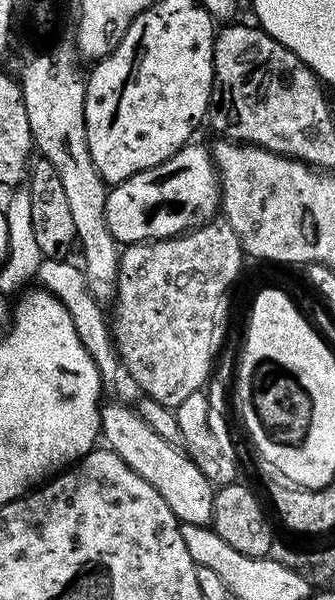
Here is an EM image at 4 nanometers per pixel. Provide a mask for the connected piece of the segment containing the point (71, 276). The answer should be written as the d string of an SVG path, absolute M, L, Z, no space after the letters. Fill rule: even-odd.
M47 259L42 260L36 273L36 279L46 291L54 294L59 301L69 310L71 319L75 329L77 329L78 337L81 338L82 344L87 350L89 350L90 356L94 360L94 364L98 368L100 393L104 395L106 399L114 399L117 392L117 378L121 376L121 361L118 357L118 353L114 348L114 339L110 330L110 327L105 324L105 318L100 308L99 302L92 295L88 289L87 278L84 275L82 269L72 261Z

